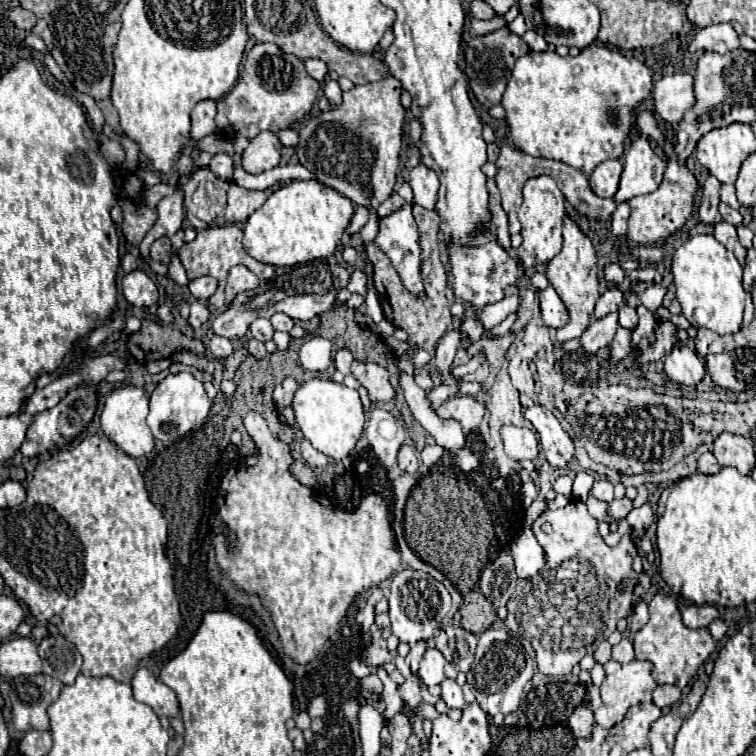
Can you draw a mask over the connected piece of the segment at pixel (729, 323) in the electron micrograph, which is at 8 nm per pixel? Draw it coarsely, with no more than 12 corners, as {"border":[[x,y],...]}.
{"border":[[714,236],[672,256],[676,298],[692,326],[742,328],[742,266]]}

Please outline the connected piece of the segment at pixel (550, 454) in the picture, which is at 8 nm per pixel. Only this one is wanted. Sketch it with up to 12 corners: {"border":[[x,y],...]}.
{"border":[[542,406],[524,416],[538,432],[552,468],[566,468],[574,442],[558,418]]}

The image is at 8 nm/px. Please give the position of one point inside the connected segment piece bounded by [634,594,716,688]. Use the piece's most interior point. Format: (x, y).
(677, 652)

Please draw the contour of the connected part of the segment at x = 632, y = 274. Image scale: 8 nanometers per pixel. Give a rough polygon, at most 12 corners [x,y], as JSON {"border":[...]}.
{"border":[[651,266],[634,271],[624,270],[634,281],[660,283],[663,276]]}

